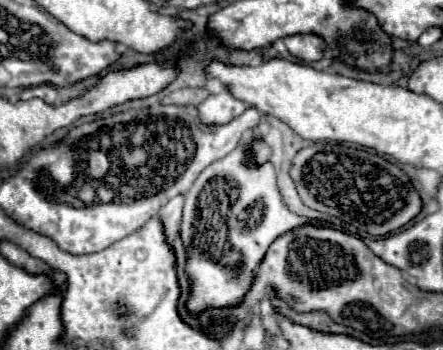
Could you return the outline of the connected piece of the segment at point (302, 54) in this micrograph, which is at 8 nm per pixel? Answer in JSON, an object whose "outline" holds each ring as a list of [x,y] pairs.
{"outline":[[[293,34],[285,38],[285,46],[295,58],[305,62],[315,62],[323,58],[327,42],[317,34]]]}

